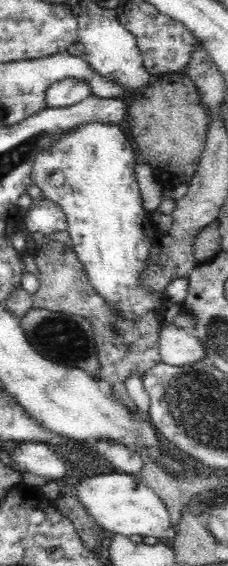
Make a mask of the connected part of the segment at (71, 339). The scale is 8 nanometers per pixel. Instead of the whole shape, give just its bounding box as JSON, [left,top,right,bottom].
[19,307,112,394]

